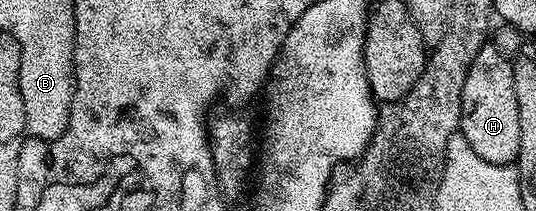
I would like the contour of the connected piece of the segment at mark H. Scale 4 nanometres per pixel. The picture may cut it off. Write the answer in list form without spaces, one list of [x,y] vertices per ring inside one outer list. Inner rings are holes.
[[[492,42],[484,45],[480,54],[476,54],[468,70],[468,78],[464,78],[460,134],[468,138],[468,146],[472,146],[472,150],[476,150],[476,154],[480,154],[484,162],[513,165],[518,159],[520,150],[519,109],[516,104],[513,63],[511,57],[500,54],[500,50]]]

